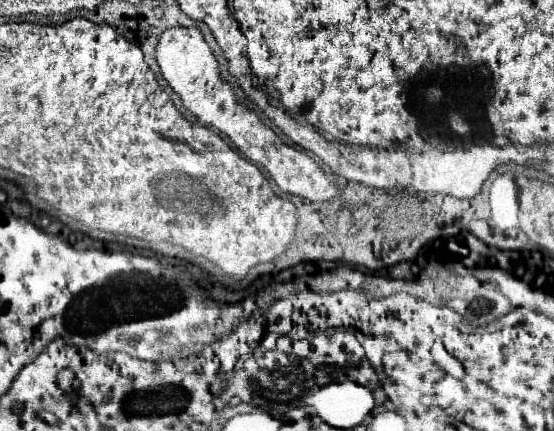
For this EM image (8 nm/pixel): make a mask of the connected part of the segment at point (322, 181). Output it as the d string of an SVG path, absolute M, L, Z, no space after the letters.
M176 27L164 31L156 47L156 61L172 91L180 95L184 107L192 111L202 123L208 123L226 133L230 141L240 149L240 153L252 163L264 167L284 193L306 197L310 201L328 201L338 197L338 189L334 187L332 177L326 175L312 157L282 143L276 133L268 125L264 125L262 119L258 119L254 111L234 99L234 91L222 81L218 61L214 59L198 29Z

